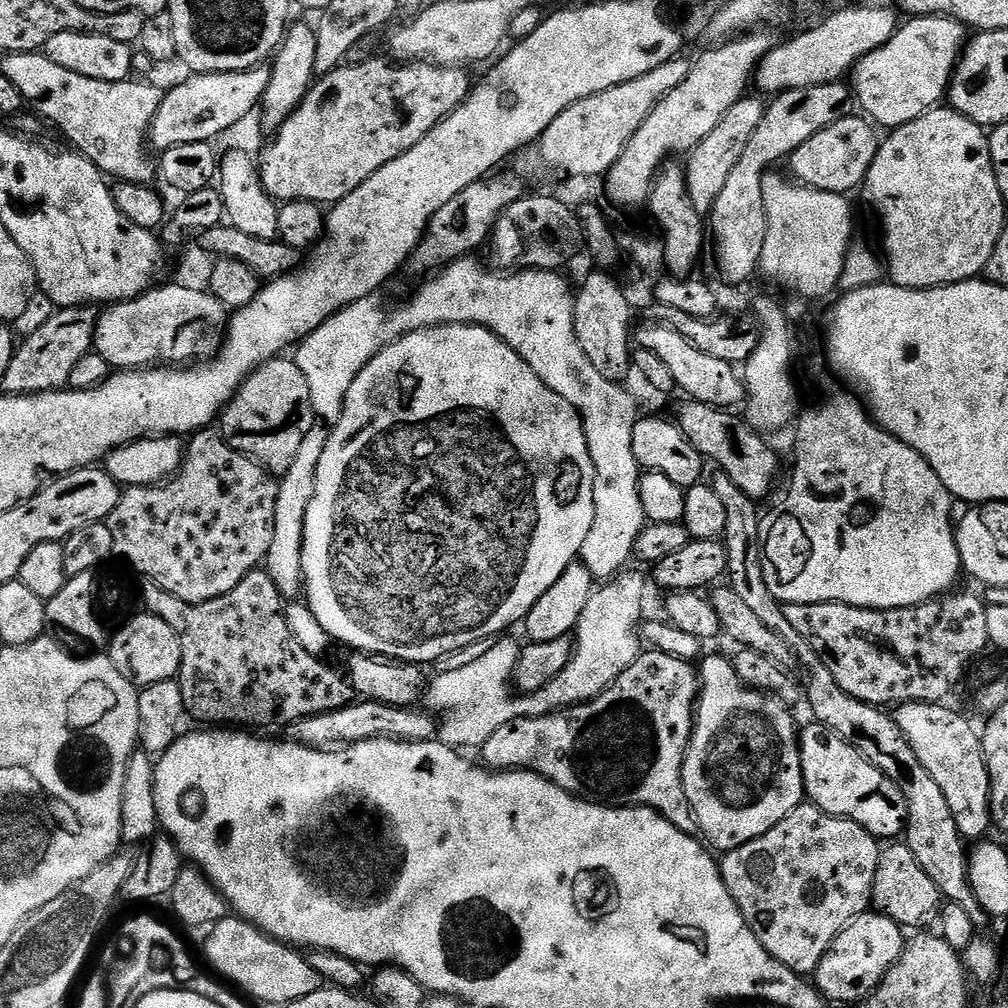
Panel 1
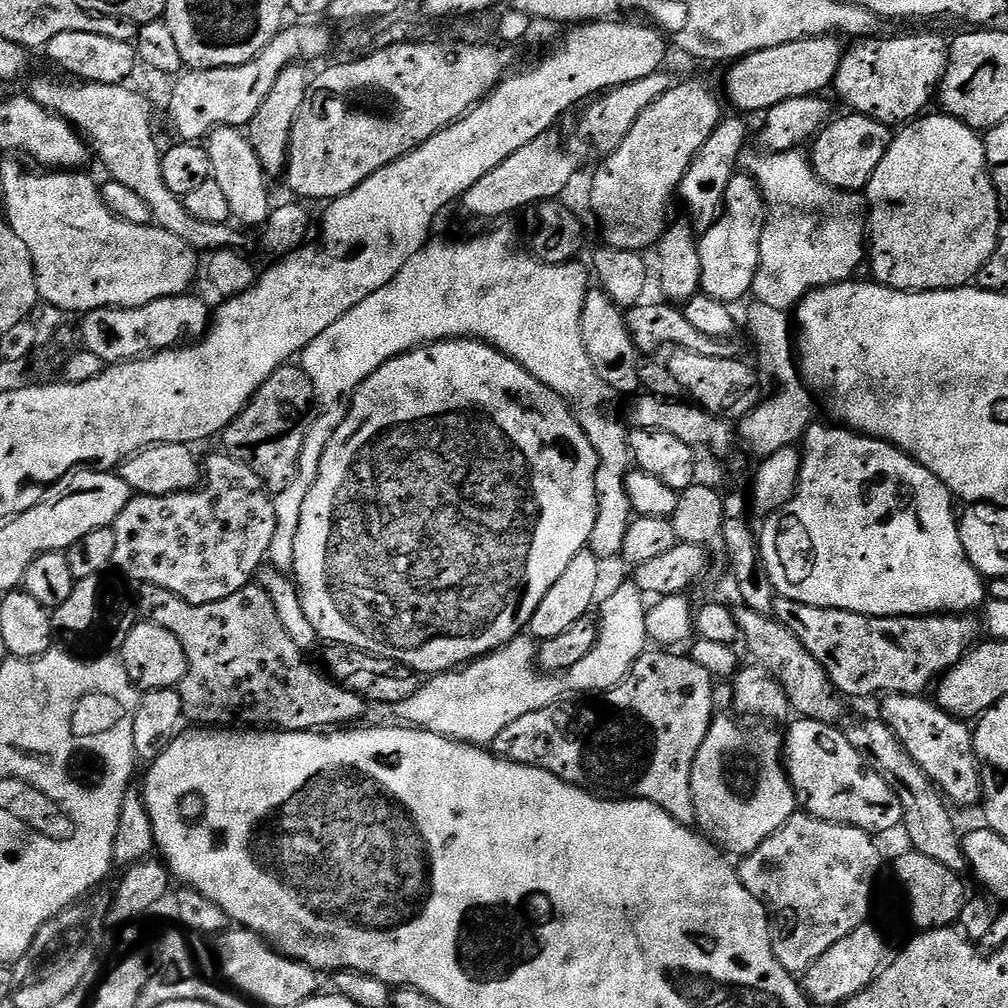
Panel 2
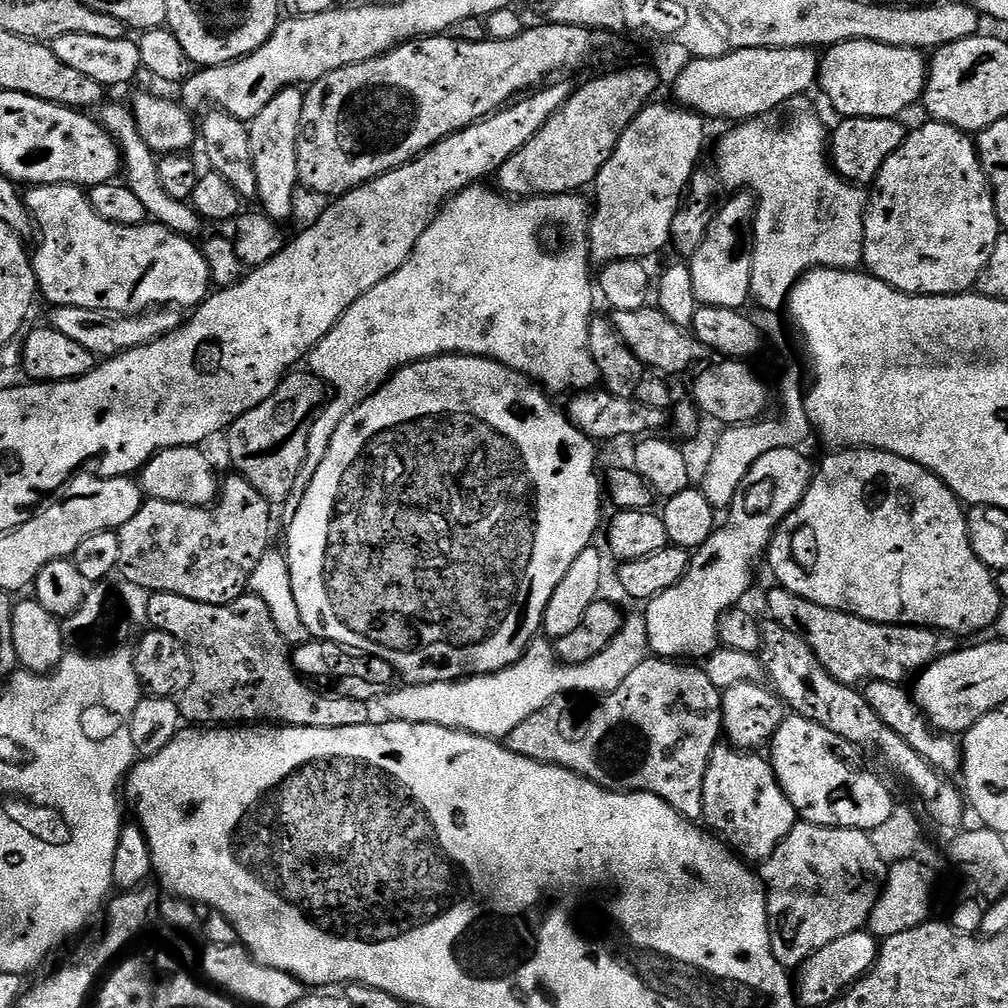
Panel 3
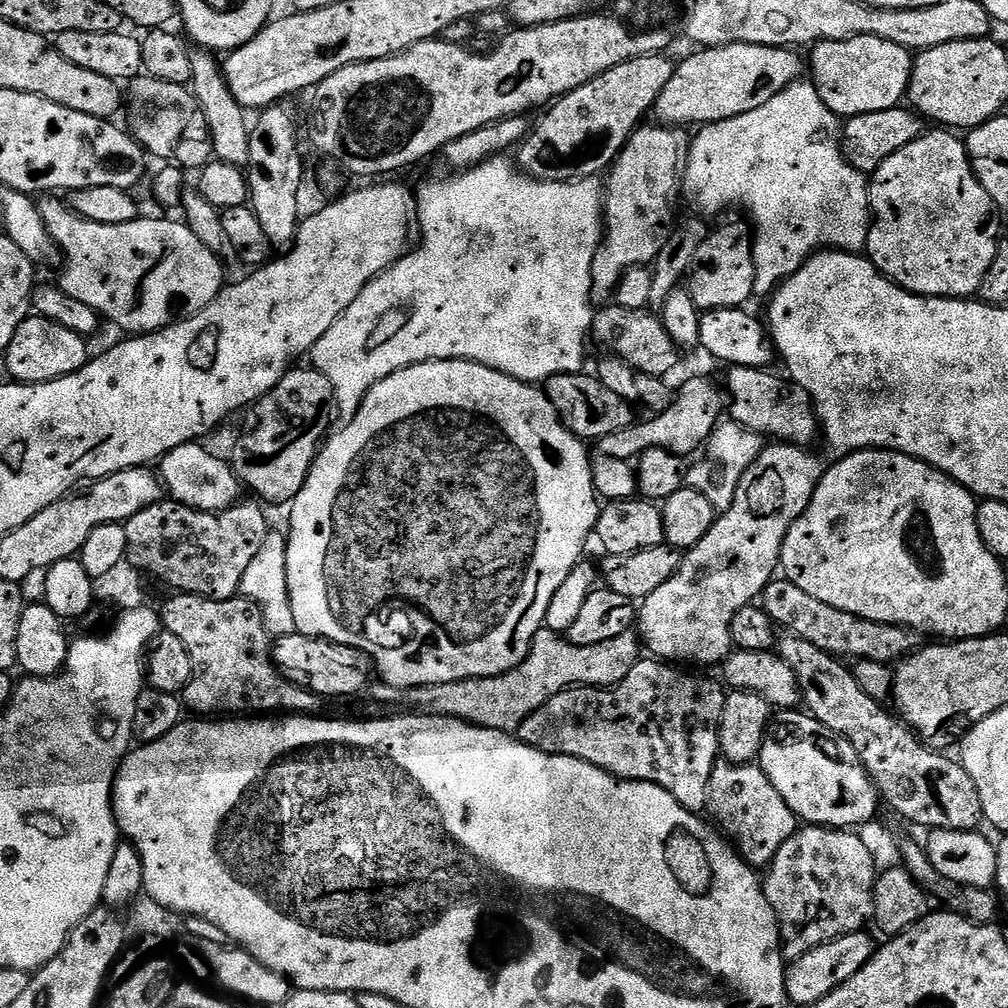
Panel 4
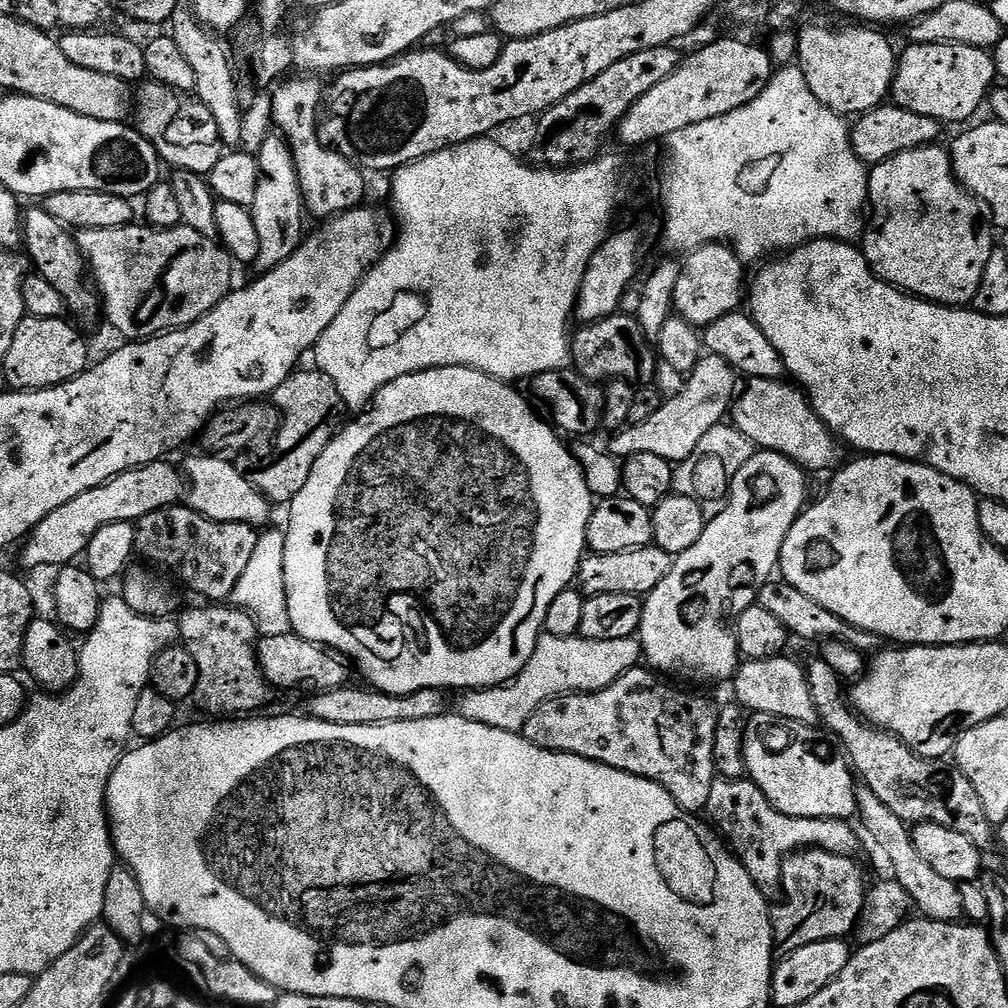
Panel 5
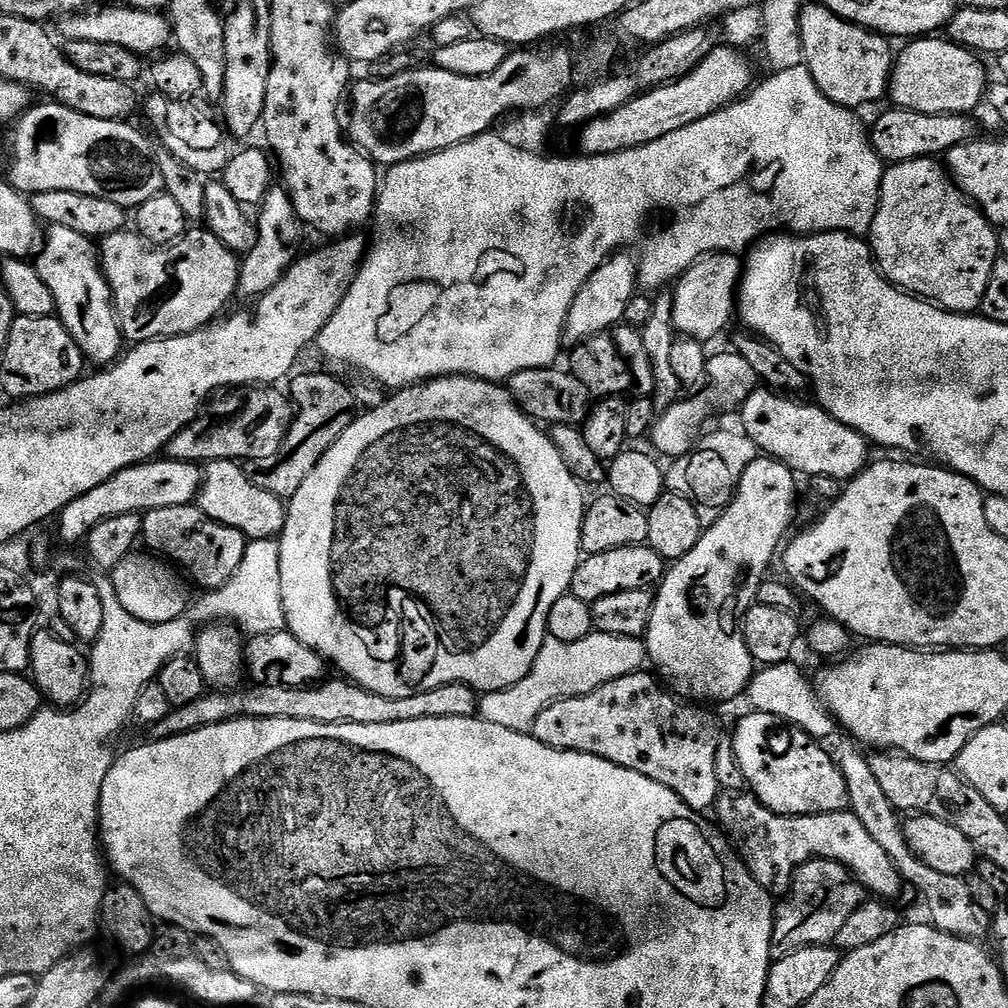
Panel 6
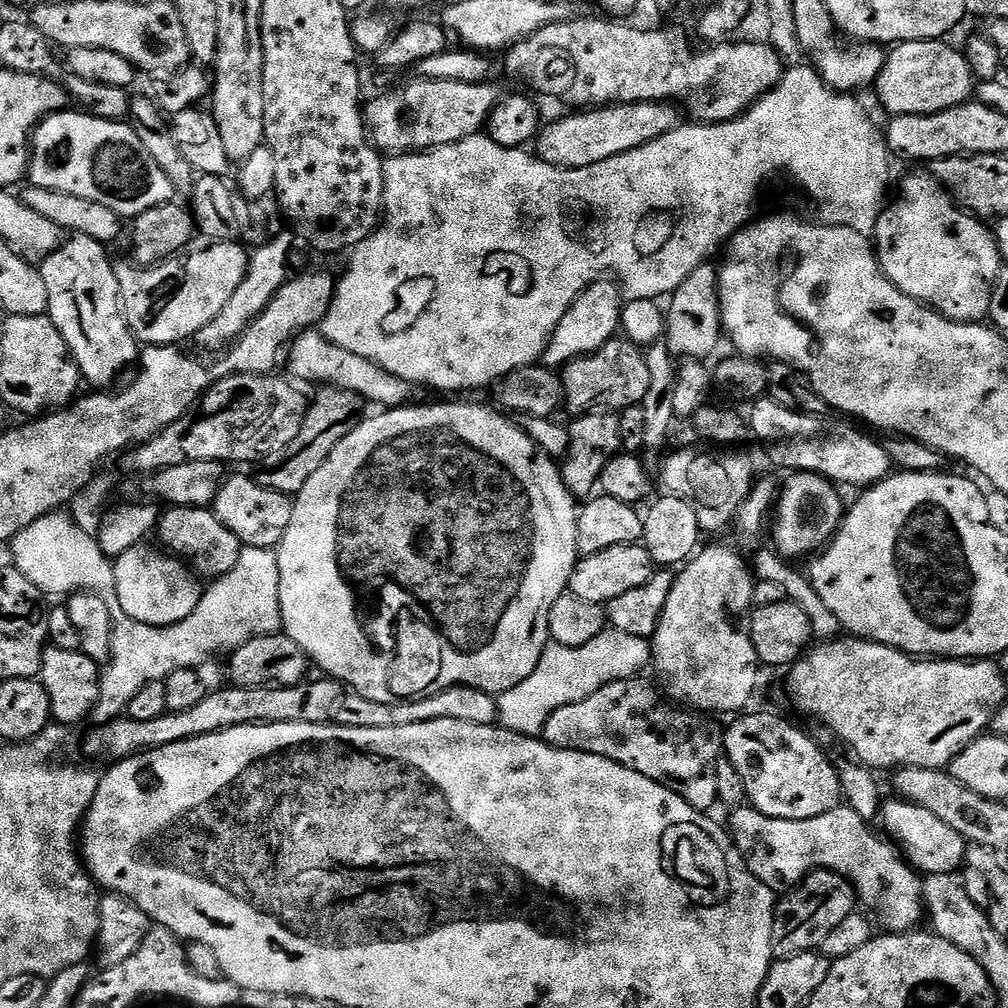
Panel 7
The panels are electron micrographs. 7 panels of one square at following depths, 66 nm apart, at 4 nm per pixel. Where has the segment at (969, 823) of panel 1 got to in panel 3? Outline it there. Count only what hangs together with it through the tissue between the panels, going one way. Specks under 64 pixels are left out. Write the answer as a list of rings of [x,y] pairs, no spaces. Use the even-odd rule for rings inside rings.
[[[869,680],[863,685],[862,691],[870,710],[910,746],[910,750],[916,750],[930,766],[934,766],[939,772],[945,774],[959,773],[962,768],[962,748],[959,743],[956,744],[951,735],[936,731],[928,722],[927,716],[917,707],[909,689],[899,684],[891,684],[885,680]]]

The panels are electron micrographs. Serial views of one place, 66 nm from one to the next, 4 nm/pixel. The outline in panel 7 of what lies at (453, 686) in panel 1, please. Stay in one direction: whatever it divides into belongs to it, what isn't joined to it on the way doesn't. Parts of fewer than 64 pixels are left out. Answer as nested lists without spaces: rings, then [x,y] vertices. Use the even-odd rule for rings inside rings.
[[[605,630],[598,634],[598,638],[590,638],[584,646],[562,646],[551,642],[545,644],[542,658],[538,658],[538,666],[534,666],[534,674],[523,682],[518,682],[510,690],[499,693],[496,701],[496,714],[499,727],[510,732],[517,732],[519,736],[539,737],[546,726],[546,718],[554,714],[554,710],[562,710],[562,706],[570,706],[574,702],[582,702],[582,698],[590,698],[594,690],[602,690],[615,680],[631,680],[639,677],[644,667],[649,667],[652,650],[649,641],[643,636],[622,634],[615,630]]]

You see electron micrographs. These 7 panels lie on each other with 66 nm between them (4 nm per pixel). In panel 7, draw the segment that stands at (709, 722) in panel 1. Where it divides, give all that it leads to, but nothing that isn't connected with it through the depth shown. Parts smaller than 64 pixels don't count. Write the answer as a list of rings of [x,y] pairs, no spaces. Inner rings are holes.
[[[740,806],[733,812],[732,843],[758,882],[774,890],[788,890],[810,872],[837,872],[848,879],[857,901],[878,924],[880,919],[881,929],[888,934],[913,931],[925,915],[922,880],[916,869],[887,839],[879,840],[868,829],[869,821],[854,814],[852,808],[841,806],[805,820],[775,820],[751,806]]]

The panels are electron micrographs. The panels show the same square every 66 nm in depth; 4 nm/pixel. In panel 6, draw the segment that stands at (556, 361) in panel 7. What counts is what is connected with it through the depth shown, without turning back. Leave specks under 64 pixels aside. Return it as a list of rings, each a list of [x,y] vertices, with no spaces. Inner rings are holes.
[[[616,254],[604,261],[594,274],[578,290],[568,311],[568,321],[564,323],[563,339],[583,342],[589,336],[615,329],[615,324],[625,319],[627,307],[638,292],[638,264],[635,259]]]

